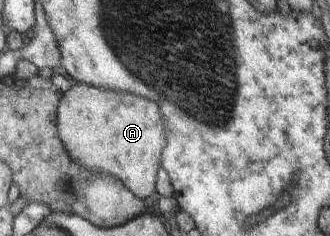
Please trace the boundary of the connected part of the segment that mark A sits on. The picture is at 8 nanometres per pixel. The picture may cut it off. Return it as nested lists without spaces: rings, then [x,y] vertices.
[[[74,81],[58,106],[58,133],[71,158],[91,171],[115,175],[138,199],[153,193],[155,171],[166,147],[166,128],[157,105],[123,91],[97,89]]]

